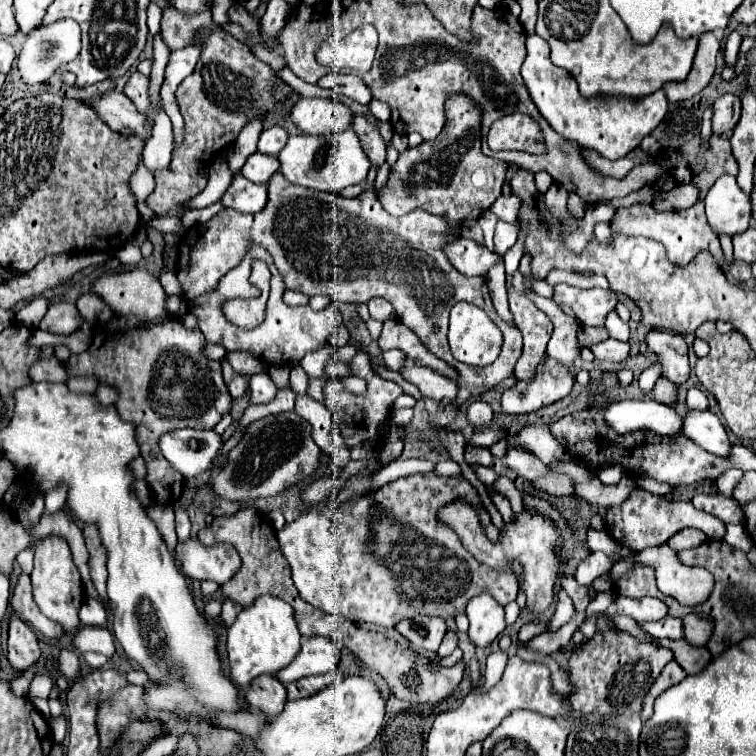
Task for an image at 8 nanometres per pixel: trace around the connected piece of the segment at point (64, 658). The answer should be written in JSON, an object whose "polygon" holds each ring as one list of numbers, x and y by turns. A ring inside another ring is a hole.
{"polygon":[[62,651,58,657,58,667,66,677,78,677,80,675,80,661,74,651]]}

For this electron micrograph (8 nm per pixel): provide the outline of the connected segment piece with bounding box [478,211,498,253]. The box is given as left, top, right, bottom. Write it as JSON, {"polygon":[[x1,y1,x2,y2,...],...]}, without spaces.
{"polygon":[[492,211,482,213,482,217,478,219,478,223,480,223,482,231,484,231,486,245,488,245,488,249,490,249,490,251,494,251,494,253,496,253,496,249,494,249,494,241,492,241,492,237,494,237,494,225,496,225,496,221,498,221,498,217,496,217]]}

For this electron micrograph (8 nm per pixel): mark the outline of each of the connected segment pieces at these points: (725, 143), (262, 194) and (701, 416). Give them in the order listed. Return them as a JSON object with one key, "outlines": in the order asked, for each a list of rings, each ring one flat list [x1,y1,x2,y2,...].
{"outlines":[[[700,135,688,143,684,143,680,149,680,155,688,163,688,169,692,171,692,185,698,187,700,199,706,197,712,183,722,175,738,175,738,163,730,151,730,141,720,135,712,135,708,145,700,145]],[[236,175,222,197,222,203,242,213,258,213,268,203,268,185,252,183,242,175]],[[688,411,682,429,702,449,720,457,730,455,732,443,728,439,726,427,712,411]]]}

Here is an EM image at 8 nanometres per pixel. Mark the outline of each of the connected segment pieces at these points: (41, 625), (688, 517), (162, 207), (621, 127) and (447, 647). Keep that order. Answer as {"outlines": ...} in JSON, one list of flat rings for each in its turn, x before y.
{"outlines":[[[22,573,22,575,18,577,18,583,16,583,16,587,14,587,10,605,12,605,12,609,14,609,26,623,30,623,30,625,32,625,36,631,40,631,42,635,46,635,46,637,62,637,62,635,64,635,64,629,60,629,58,623,46,619,46,617,38,611,34,599,32,599,32,593,30,593,30,577,28,577,28,575]],[[634,489,628,499,618,505,616,509,614,507,608,507,608,513,606,513,606,529,608,533,612,535,614,531,614,539,632,549,632,551,642,551,644,547,650,547,650,545,664,545,674,533,678,533,680,529,684,527,694,527,694,529,700,529,704,531,710,539,722,539,724,537,724,523,704,511,698,511,694,509,694,505,684,499,684,501,672,501,672,499,662,499,662,497,654,497,650,495,648,491,644,489]],[[168,7,162,13,160,35,170,51,194,45,196,33,202,29,208,31,206,39,202,41,202,55,194,67,194,73,186,77,176,91,176,101,184,117,184,141,172,153,170,167,164,171,154,171,156,189,146,199,146,205,156,217,166,215,174,207,184,207,192,197,196,197,206,187,206,179,194,177,194,173,198,173,202,165,212,163,218,153,226,151,250,119,256,115,274,113,280,103,294,93,266,63,252,55,248,45,240,43,224,27,214,25,210,9,184,15,182,11]],[[526,35,526,51,528,55,522,65,522,79,532,101,558,135,574,141,582,149,592,149,606,159,620,159,636,149,668,111,668,99,662,89,640,99,624,99,622,95,596,95,586,99,580,95,574,77,552,65,550,47,540,35]],[[448,631,446,637,444,637,444,641,442,641,442,645,440,645,440,649,438,649,438,655,440,657,448,657,456,649,456,645,458,645,456,633,454,631]]]}

